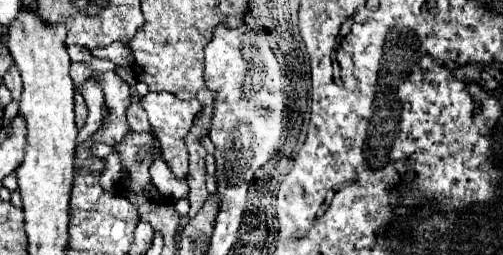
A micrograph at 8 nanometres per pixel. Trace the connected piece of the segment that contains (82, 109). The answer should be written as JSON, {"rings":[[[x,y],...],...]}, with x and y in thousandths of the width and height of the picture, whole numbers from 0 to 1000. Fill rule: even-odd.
{"rings":[[[159,365],[147,373],[147,396],[151,396],[151,498],[163,506],[167,482],[171,482],[171,459],[175,459],[175,412],[167,404],[167,380]]]}

